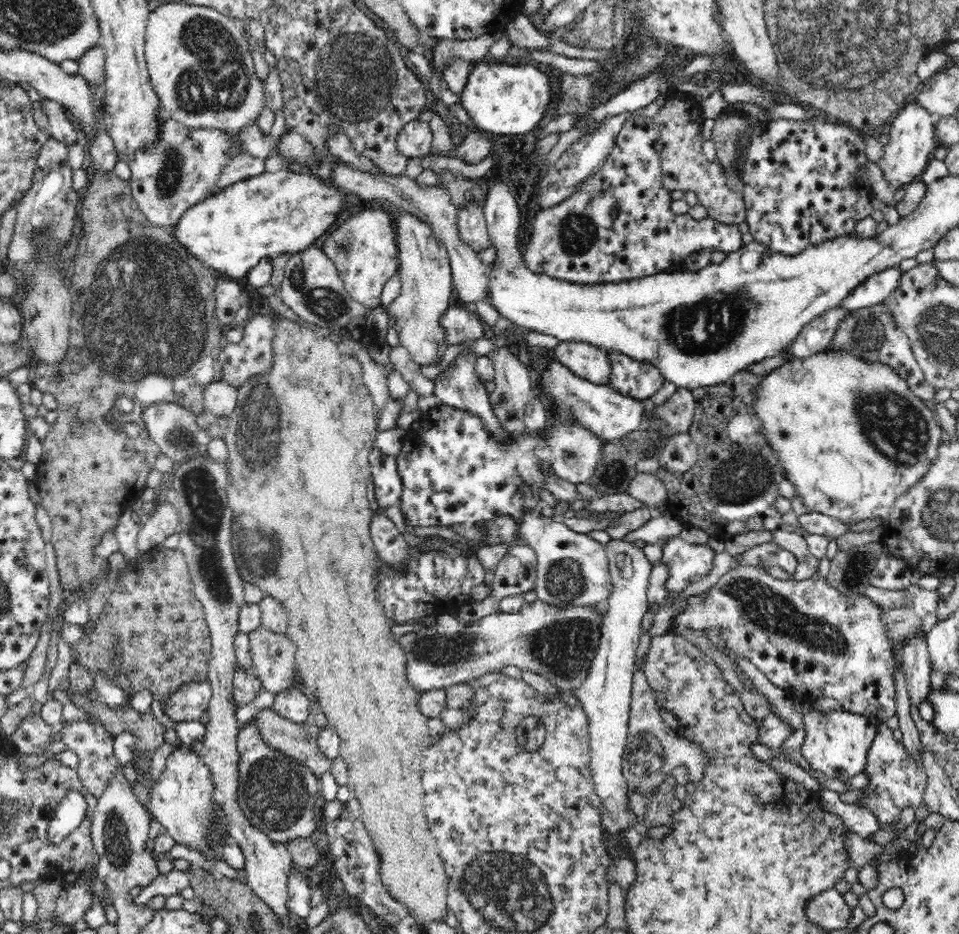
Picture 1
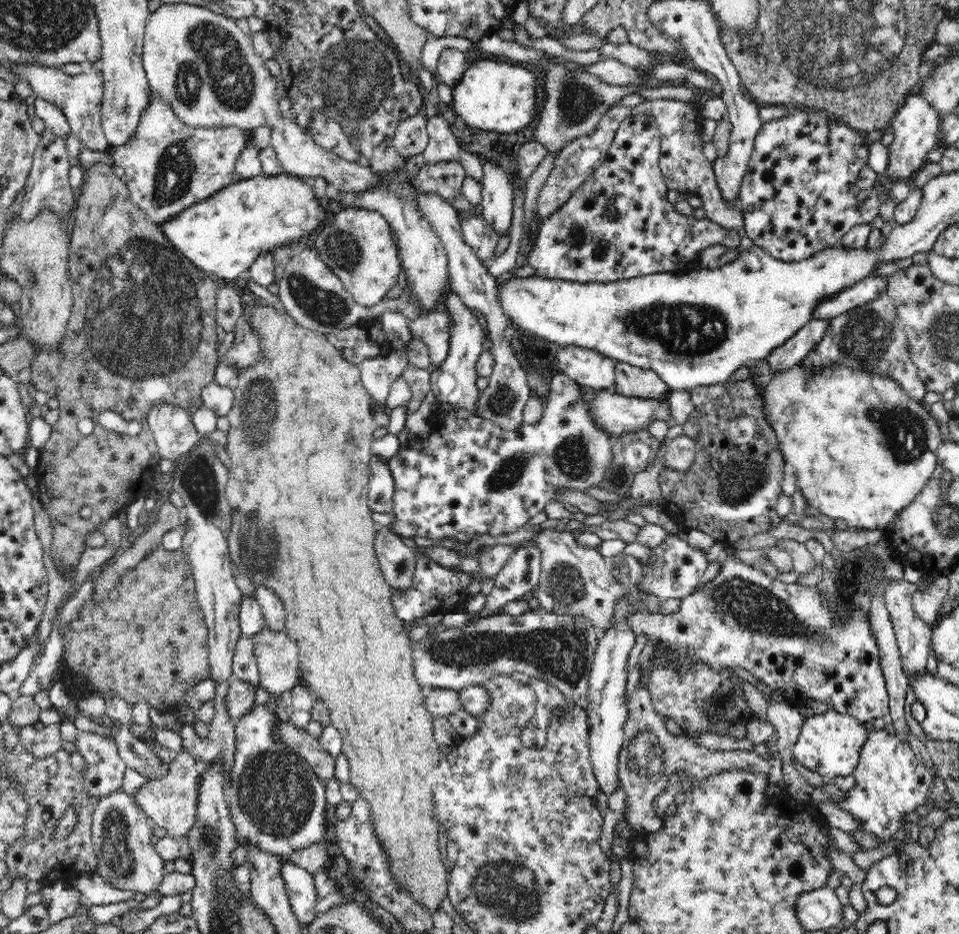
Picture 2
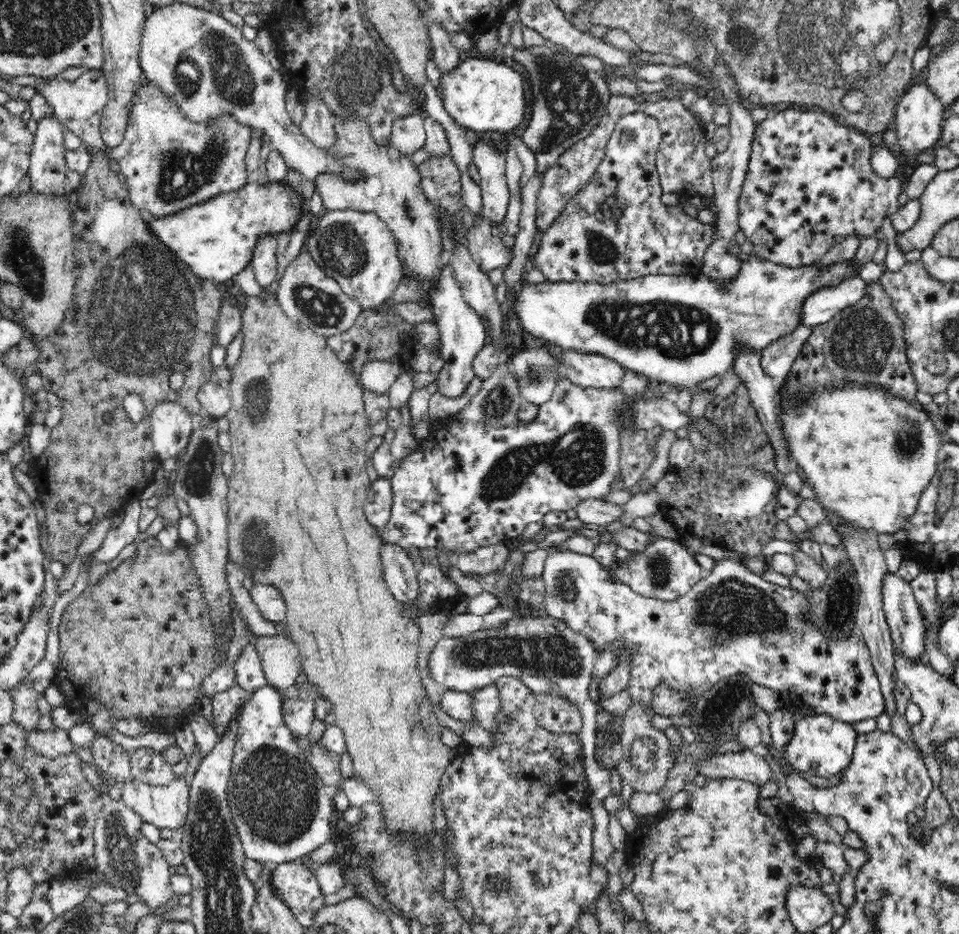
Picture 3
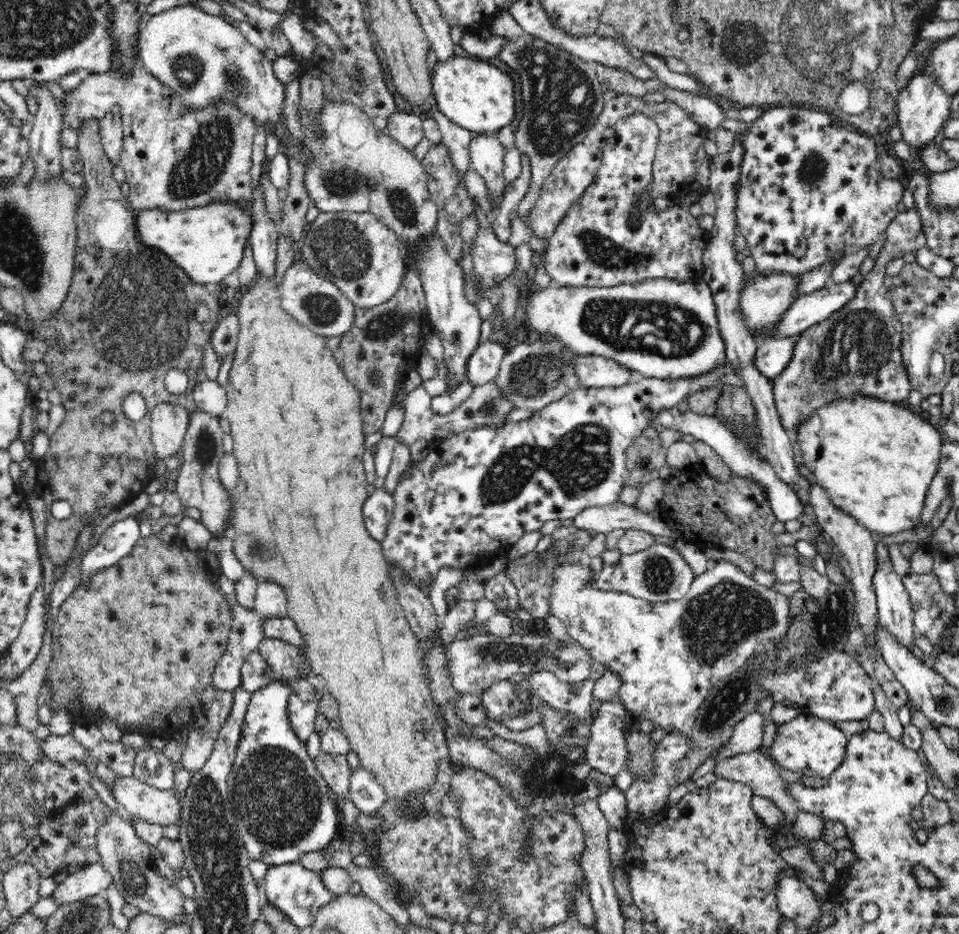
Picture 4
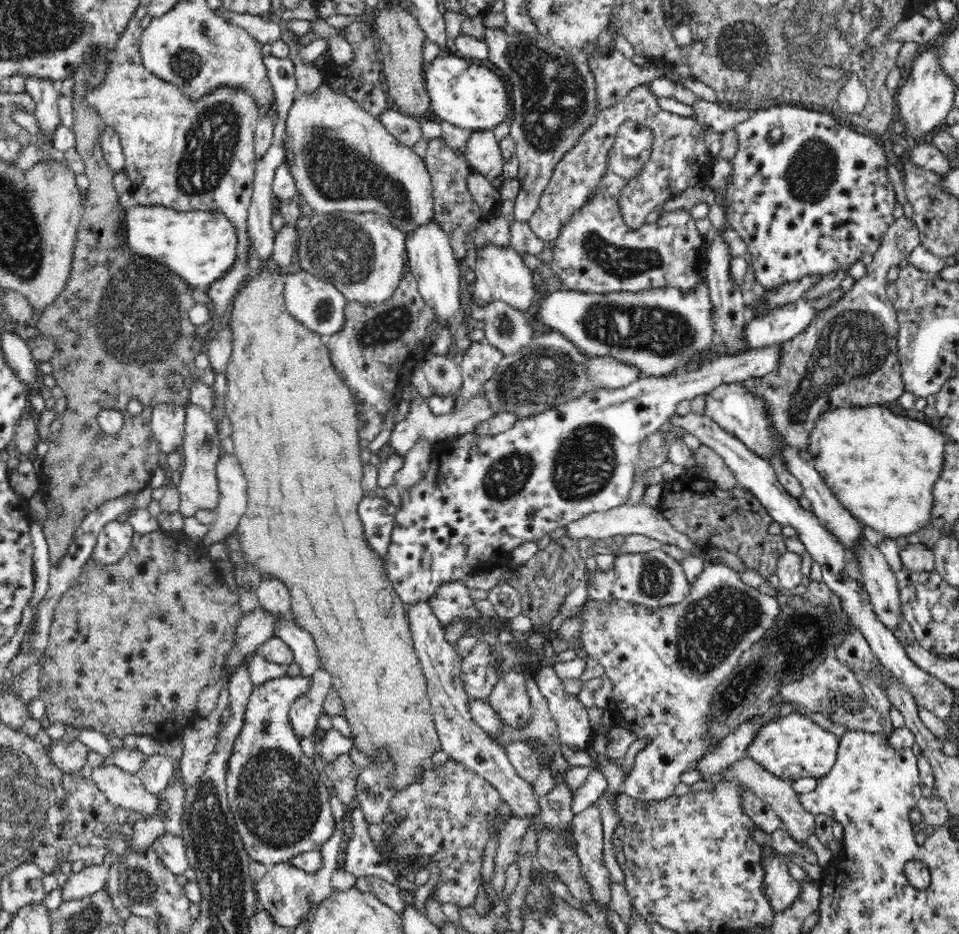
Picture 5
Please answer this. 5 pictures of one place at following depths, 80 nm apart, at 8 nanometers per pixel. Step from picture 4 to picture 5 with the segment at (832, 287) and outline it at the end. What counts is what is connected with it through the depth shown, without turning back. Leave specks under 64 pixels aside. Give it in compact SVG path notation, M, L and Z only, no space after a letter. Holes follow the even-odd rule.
M840 287L832 290L830 294L822 295L817 298L802 297L796 302L788 303L779 309L768 312L766 316L760 318L748 319L745 326L745 339L749 350L754 350L757 347L772 346L773 343L785 343L787 340L794 338L800 334L808 325L811 324L814 318L818 317L820 313L826 312L835 302L843 297L843 291Z

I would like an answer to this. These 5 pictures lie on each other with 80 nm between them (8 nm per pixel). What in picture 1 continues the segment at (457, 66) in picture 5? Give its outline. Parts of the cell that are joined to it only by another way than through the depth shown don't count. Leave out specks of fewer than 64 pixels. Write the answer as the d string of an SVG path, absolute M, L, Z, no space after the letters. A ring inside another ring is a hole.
M475 62L470 69L464 90L459 96L462 106L472 123L480 129L494 135L522 136L535 133L548 104L552 102L550 82L545 72L533 65Z

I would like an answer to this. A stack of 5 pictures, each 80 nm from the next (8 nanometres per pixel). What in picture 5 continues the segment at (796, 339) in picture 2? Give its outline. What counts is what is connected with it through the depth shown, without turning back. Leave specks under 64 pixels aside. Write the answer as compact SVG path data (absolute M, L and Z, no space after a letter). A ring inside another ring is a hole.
M773 343L735 355L714 357L690 372L666 377L642 376L626 387L615 389L589 388L576 399L549 407L540 414L519 418L514 426L497 434L470 432L452 442L446 440L433 444L430 468L424 472L422 480L402 492L404 506L395 514L388 550L385 551L384 567L398 598L405 607L428 601L440 585L460 581L474 570L478 562L512 552L516 546L530 540L542 540L556 528L568 527L626 504L640 467L636 466L640 442L674 416L680 402L708 395L723 384L740 383L776 372L782 356L782 343Z

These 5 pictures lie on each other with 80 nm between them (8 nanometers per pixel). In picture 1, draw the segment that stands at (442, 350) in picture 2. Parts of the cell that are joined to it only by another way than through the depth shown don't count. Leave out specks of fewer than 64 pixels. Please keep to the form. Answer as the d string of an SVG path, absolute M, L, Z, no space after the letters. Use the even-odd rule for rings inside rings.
M460 304L448 308L446 316L440 323L446 329L448 346L468 340L478 340L484 335L479 315Z

